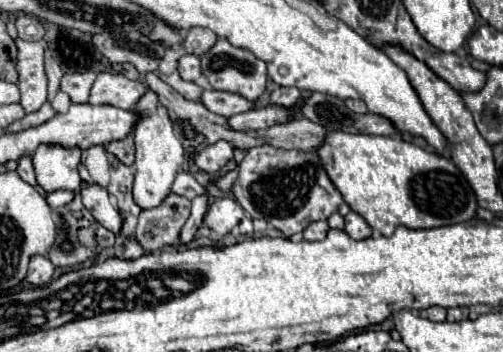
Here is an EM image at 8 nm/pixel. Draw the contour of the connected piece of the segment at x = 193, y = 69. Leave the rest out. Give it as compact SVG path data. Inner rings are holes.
M185 53L185 55L179 59L179 75L181 75L185 81L195 81L195 79L199 79L199 75L201 75L199 57Z

